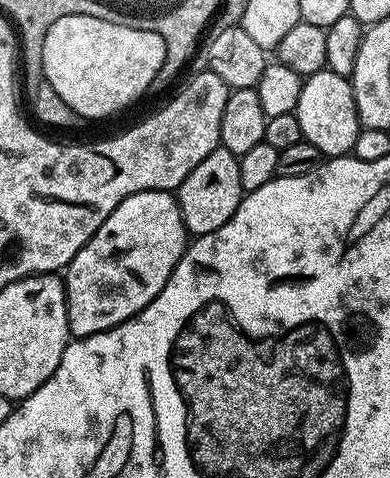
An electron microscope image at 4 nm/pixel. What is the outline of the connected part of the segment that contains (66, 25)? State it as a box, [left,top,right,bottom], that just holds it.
[46,19,165,120]

